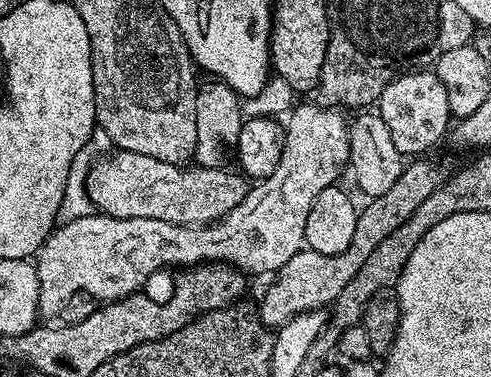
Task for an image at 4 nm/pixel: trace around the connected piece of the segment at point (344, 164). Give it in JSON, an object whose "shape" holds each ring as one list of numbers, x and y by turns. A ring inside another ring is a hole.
{"shape":[[308,104,308,106,296,105,294,109,286,115,285,133,283,135,283,155,281,160,277,160,277,168,273,172,273,176,262,179,258,184,252,185,248,189,245,200,233,208,233,212,229,212,225,217,220,218,217,222,212,222,210,226,178,226,177,224,169,224,165,220,149,220,148,218,114,218,108,214,92,212,86,214,84,218,78,218,72,222,64,222,56,225,51,231,51,235,43,243,37,255,37,269,39,272,39,318,43,320,51,320,51,318,62,311,65,300,69,300,71,294,77,292,89,292,97,300,104,303,117,302,121,298,128,298,130,294,142,291,143,286,162,266,175,266,174,268,194,268,205,262,225,262,228,266,251,274,267,274,274,275,285,264,285,260,293,260,293,256,297,256,297,252,304,249,305,246,305,223,309,221,309,211,313,208,313,203,317,201,317,196,321,196,321,192,325,192,325,188,336,185,340,181,343,170,348,169,351,160,351,132,349,129,348,119,343,119,344,111,339,108,329,106,316,106]]}

